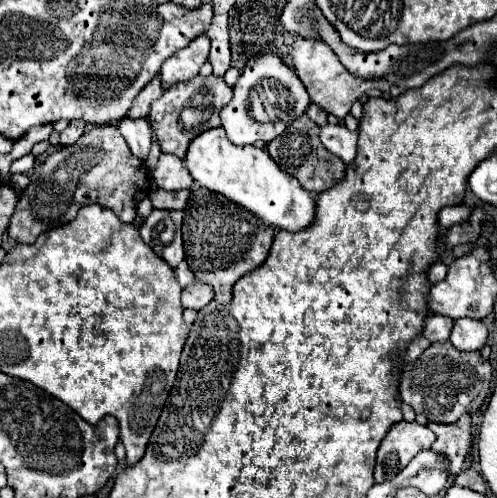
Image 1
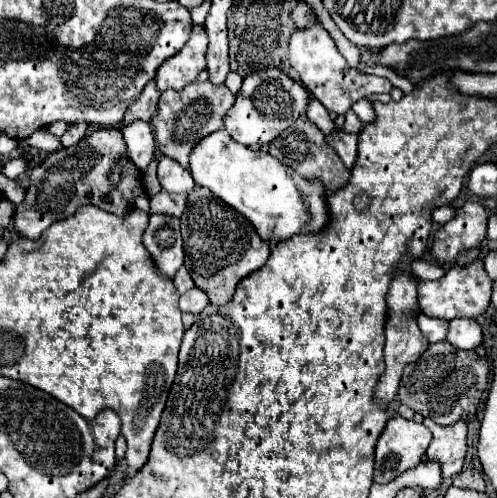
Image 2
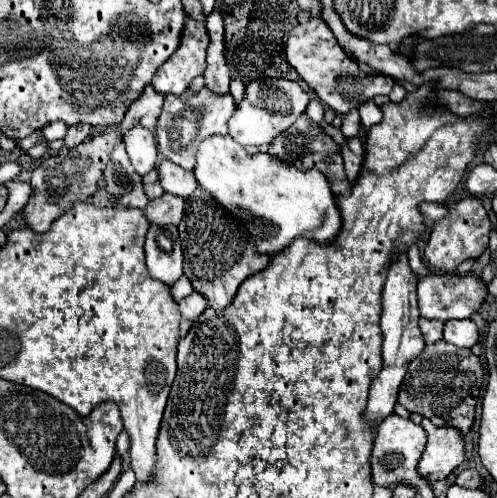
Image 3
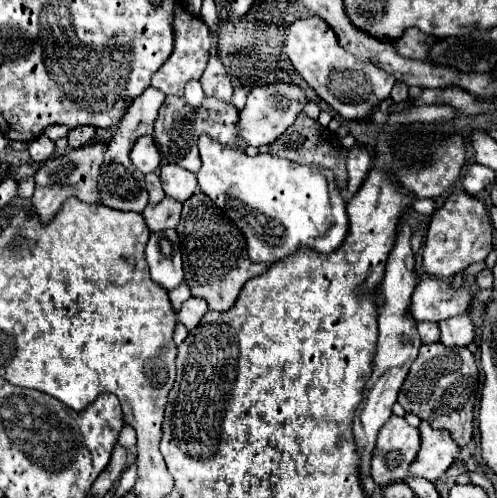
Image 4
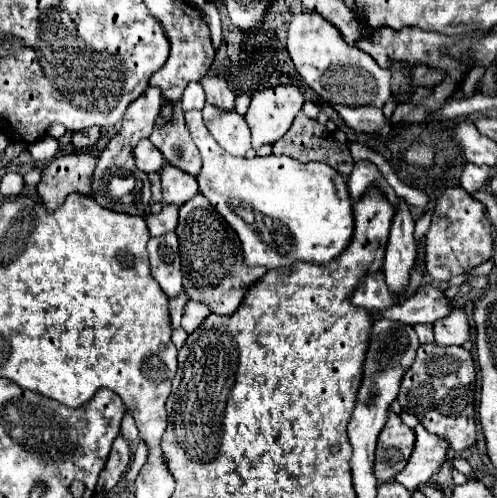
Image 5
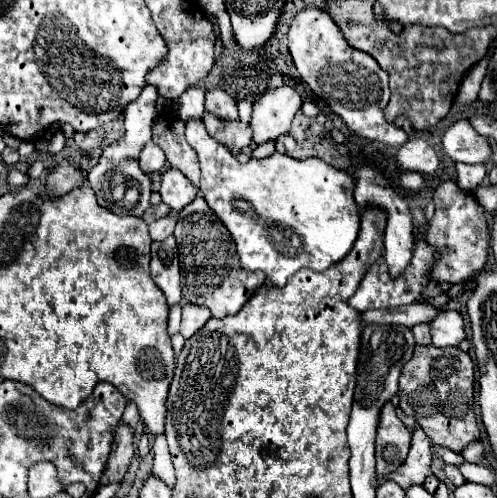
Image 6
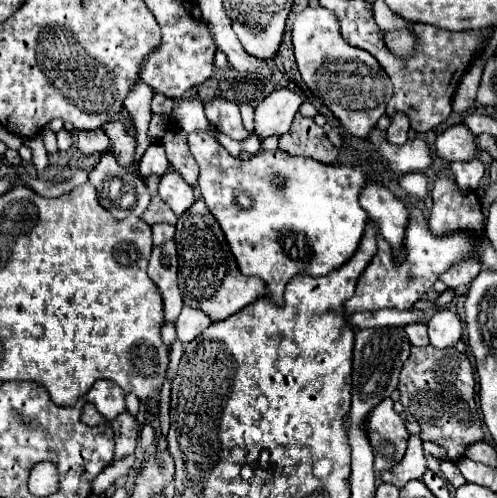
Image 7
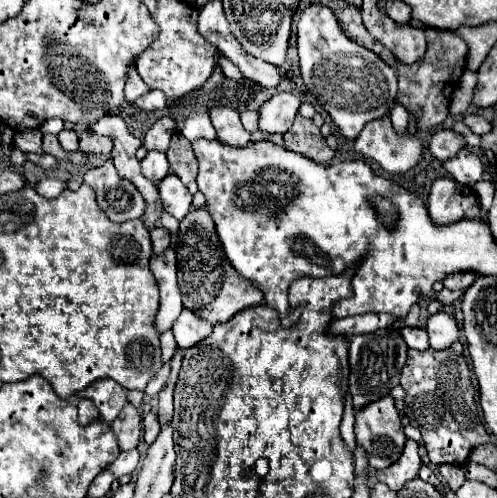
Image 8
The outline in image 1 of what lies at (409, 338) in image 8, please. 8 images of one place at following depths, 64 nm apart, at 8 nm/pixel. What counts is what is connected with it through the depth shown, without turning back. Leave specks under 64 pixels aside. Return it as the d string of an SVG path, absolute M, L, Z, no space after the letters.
M430 314L424 318L424 330L422 330L422 336L428 338L430 342L444 342L448 340L450 336L450 330L452 330L452 322L450 318L446 316L438 316L438 314Z

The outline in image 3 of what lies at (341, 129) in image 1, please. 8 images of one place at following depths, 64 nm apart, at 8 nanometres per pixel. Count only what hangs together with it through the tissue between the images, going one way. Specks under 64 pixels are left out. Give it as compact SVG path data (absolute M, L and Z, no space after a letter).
M348 138L348 142L342 144L342 158L344 158L344 168L346 168L346 176L350 180L350 184L356 182L360 168L364 164L364 144L360 138Z

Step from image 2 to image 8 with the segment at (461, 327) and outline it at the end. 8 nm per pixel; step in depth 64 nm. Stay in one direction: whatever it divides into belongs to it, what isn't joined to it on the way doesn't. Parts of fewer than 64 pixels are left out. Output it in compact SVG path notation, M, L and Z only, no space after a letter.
M436 312L434 316L430 316L426 330L430 336L430 346L436 350L450 348L452 342L456 342L460 336L458 324L456 324L454 316L450 316L448 312Z

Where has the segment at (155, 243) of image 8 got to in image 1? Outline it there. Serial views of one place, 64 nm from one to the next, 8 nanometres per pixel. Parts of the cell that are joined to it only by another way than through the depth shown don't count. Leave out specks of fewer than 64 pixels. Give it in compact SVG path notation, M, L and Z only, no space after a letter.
M154 190L154 192L148 194L154 208L162 208L162 210L184 210L188 196L190 196L188 190L180 190L180 192Z

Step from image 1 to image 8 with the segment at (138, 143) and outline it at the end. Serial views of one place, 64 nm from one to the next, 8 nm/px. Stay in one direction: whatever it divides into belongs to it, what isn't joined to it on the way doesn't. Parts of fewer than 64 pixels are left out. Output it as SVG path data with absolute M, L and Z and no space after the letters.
M148 152L146 158L142 160L142 172L148 180L152 180L154 184L160 184L160 180L164 180L164 176L168 176L168 160L166 154L162 152Z

